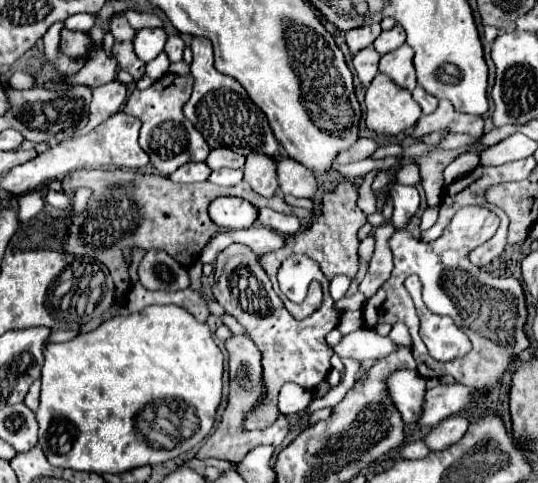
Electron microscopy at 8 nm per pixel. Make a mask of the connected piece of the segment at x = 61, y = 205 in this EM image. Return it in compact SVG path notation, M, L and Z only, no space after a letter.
M48 190L48 194L46 194L46 202L48 202L50 206L58 208L58 210L64 210L66 204L68 204L68 198L66 198L66 194L62 194L62 192Z

